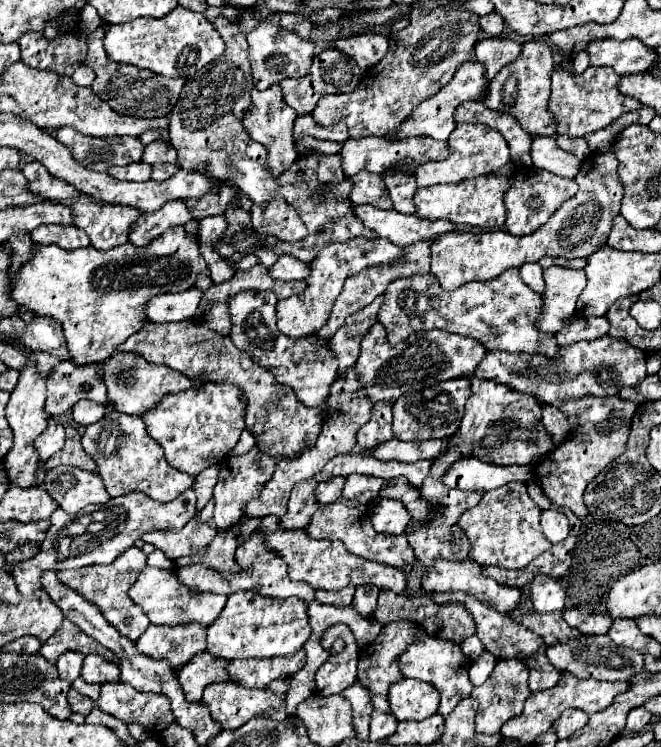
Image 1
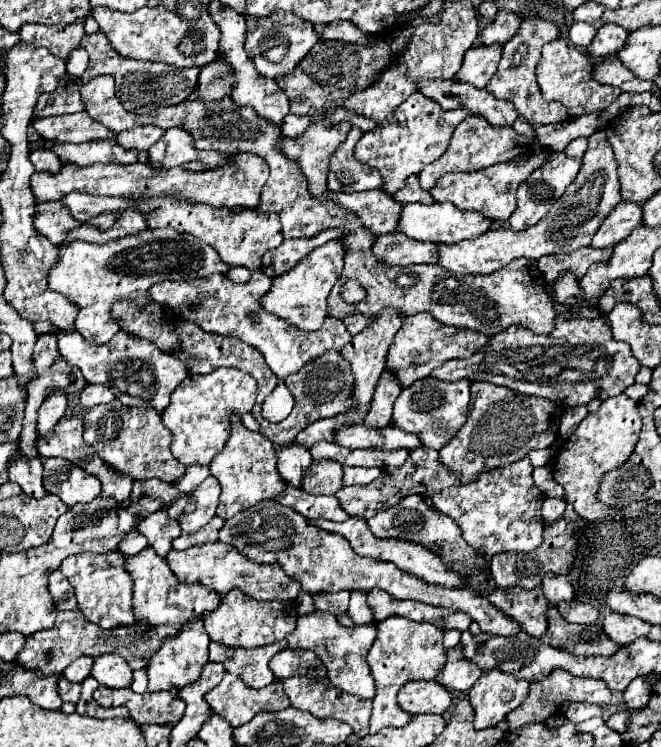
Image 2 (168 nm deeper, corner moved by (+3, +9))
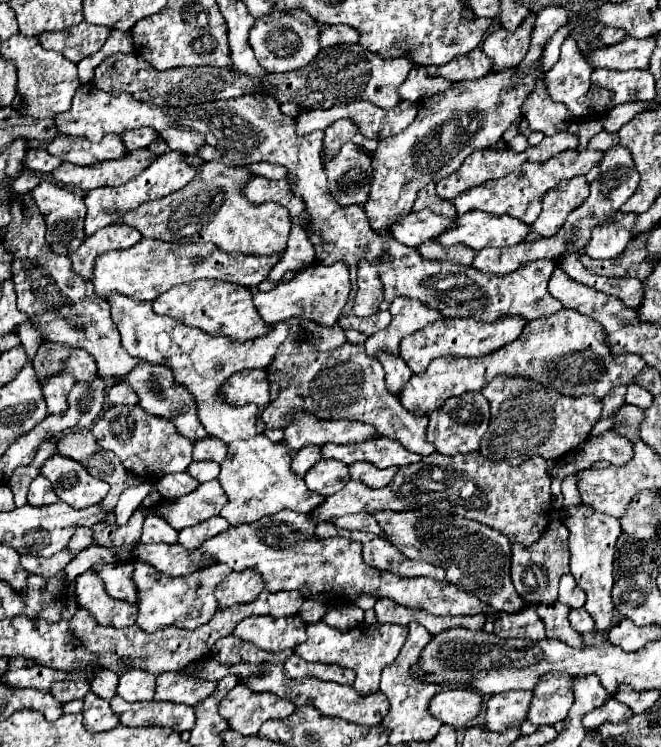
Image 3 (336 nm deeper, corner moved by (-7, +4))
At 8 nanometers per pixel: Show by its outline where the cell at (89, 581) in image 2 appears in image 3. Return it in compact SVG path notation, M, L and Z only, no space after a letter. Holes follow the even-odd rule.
M91 568L75 580L75 586L79 606L87 608L101 626L127 628L135 624L137 606L131 606L131 602L115 602L115 598L103 590L103 578Z

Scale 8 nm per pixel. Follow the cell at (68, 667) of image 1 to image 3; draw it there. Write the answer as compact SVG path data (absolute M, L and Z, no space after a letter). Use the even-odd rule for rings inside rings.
M97 670L95 672L95 678L91 678L89 686L91 686L91 690L97 696L101 696L105 700L111 700L115 696L117 680L119 680L119 676L115 672L111 672L111 670Z

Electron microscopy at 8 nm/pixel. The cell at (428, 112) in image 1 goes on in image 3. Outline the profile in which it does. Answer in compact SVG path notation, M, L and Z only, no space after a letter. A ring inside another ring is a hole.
M531 16L515 32L507 32L507 30L499 28L485 38L483 52L487 52L487 58L493 60L491 72L511 70L523 60L523 56L527 54L527 48L529 48L529 36L533 30L533 22L535 22L535 16Z

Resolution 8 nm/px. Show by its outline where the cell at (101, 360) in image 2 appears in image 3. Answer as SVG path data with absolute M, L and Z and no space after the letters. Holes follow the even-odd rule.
M139 360L139 366L135 366L135 370L131 370L131 374L127 374L127 378L113 378L115 384L123 382L127 386L131 386L131 390L135 390L135 394L139 396L139 406L143 410L147 410L149 414L167 418L175 424L181 424L181 434L185 438L189 438L191 442L195 442L195 438L203 438L205 430L197 418L197 406L195 400L191 398L191 392L185 386L177 386L175 378L173 378L173 370L169 366L159 366L159 364L147 364L143 360Z

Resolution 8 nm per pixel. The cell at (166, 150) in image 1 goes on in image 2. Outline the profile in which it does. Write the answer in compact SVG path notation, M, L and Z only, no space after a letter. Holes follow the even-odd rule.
M139 125L127 131L121 131L117 135L117 143L125 149L137 149L137 151L149 151L151 145L155 145L163 135L163 129L157 129L155 125Z

